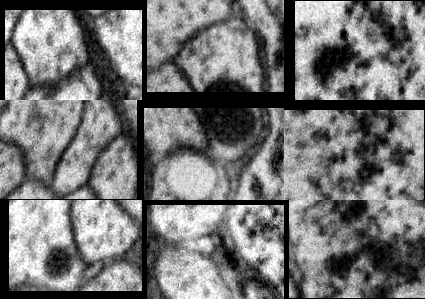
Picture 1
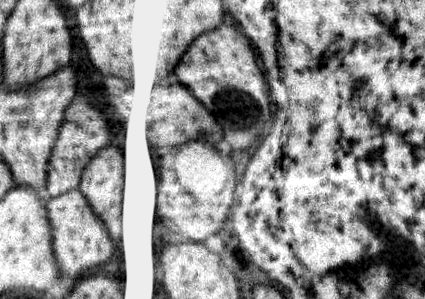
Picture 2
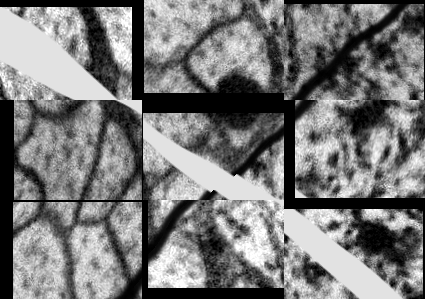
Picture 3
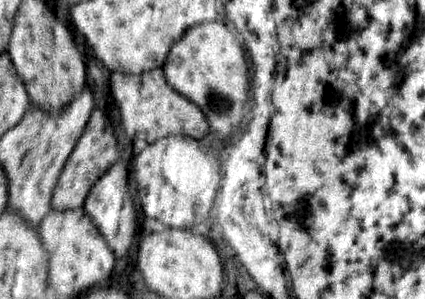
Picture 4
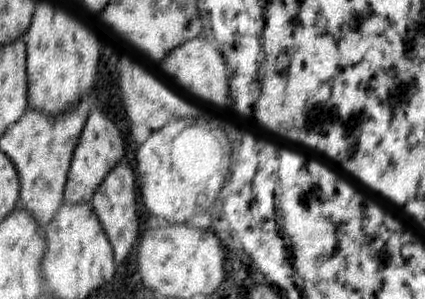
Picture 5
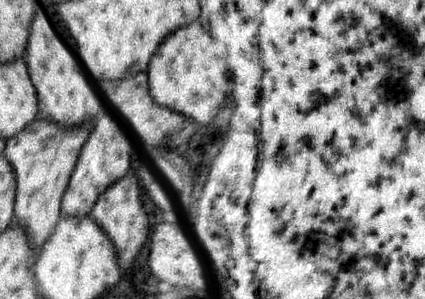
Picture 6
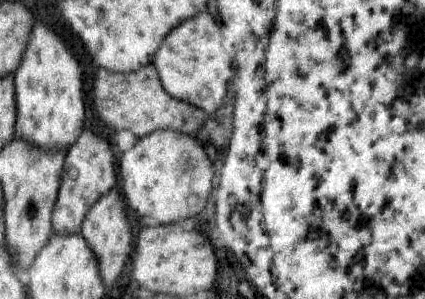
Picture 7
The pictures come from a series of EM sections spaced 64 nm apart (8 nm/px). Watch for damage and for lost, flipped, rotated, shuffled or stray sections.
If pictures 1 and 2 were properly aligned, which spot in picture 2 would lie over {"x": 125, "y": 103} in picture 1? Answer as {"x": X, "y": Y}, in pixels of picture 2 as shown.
{"x": 122, "y": 108}

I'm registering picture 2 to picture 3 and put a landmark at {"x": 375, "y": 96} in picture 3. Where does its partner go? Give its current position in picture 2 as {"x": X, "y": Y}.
{"x": 378, "y": 116}

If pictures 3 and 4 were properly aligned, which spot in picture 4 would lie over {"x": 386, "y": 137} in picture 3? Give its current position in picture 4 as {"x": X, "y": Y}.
{"x": 380, "y": 156}

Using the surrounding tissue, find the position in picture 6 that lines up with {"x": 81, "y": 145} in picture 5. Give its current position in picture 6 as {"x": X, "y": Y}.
{"x": 90, "y": 146}

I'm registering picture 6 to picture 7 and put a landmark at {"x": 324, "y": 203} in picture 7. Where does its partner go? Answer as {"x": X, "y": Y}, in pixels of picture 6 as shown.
{"x": 314, "y": 211}

